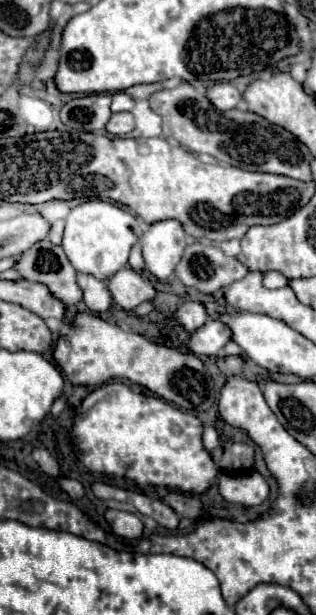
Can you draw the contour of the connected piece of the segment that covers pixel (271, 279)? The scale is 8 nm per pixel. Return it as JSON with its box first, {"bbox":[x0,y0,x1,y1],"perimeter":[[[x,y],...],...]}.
{"bbox":[266,272,288,288],"perimeter":[[[268,272],[266,274],[266,288],[282,288],[288,284],[288,278],[280,272]]]}

